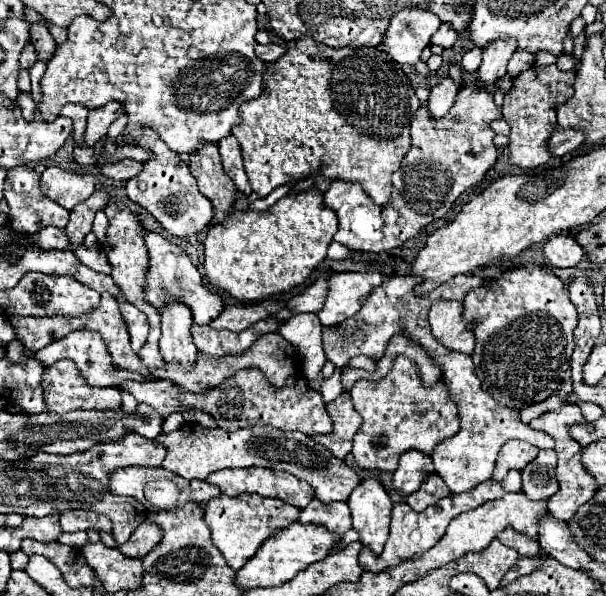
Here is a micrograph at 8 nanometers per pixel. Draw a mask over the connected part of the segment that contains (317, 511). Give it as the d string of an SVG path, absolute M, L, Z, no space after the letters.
M316 498L302 508L302 516L300 516L302 524L324 524L328 530L336 532L336 534L344 534L352 528L350 522L350 508L346 502L318 502Z

